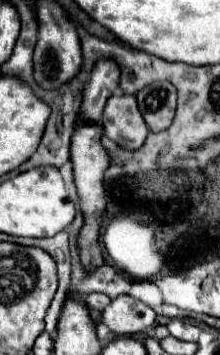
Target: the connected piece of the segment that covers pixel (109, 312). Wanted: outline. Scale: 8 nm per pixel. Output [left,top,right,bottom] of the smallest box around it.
[103,295,155,335]

